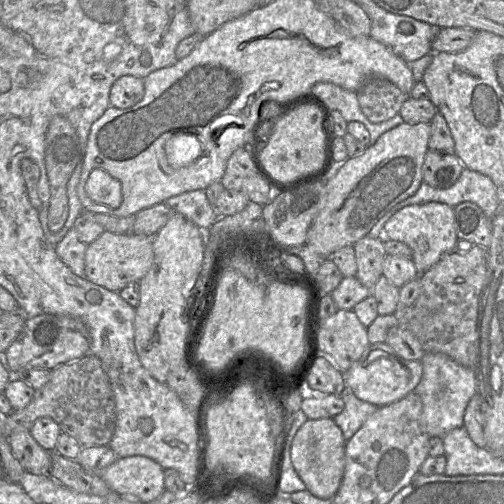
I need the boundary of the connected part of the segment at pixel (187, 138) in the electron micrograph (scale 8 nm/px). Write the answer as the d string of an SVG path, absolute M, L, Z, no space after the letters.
M176 132L165 145L168 163L174 167L183 167L202 155L202 146L198 138L188 132Z

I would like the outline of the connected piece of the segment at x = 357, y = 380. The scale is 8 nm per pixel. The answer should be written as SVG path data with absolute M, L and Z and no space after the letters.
M386 342L370 344L361 358L344 373L347 390L378 407L394 403L414 392L423 375L420 360L406 360Z

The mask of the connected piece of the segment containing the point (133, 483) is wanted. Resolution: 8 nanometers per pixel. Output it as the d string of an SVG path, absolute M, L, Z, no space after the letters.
M127 456L109 465L102 472L102 478L112 491L133 494L141 502L151 503L165 490L164 470L149 457Z

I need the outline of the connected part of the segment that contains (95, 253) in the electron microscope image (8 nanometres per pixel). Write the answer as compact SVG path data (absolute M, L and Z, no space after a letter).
M104 231L87 245L85 252L85 273L87 279L109 290L119 292L130 282L139 282L153 264L153 237L135 233L113 233Z

